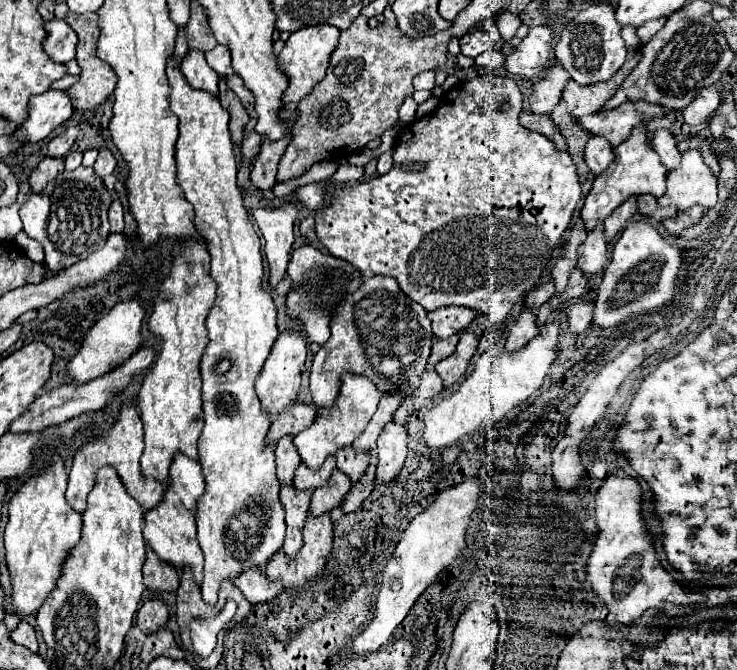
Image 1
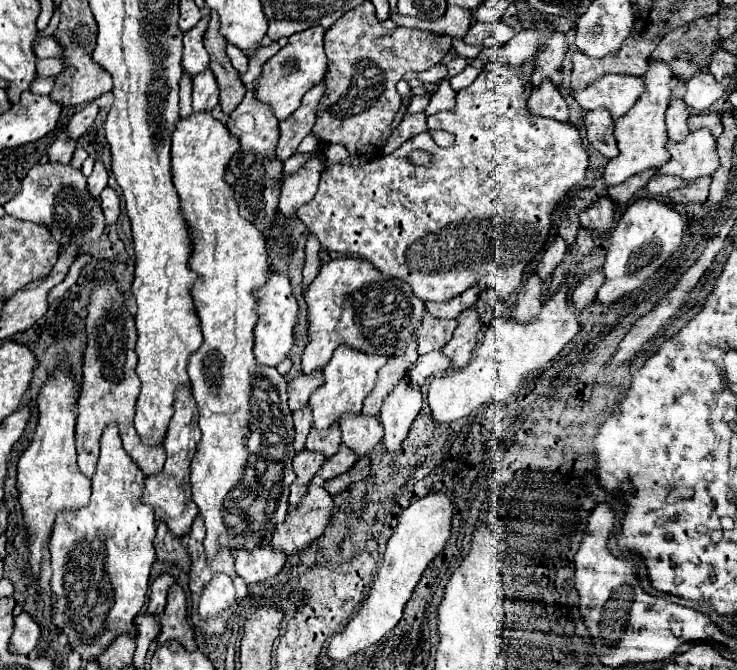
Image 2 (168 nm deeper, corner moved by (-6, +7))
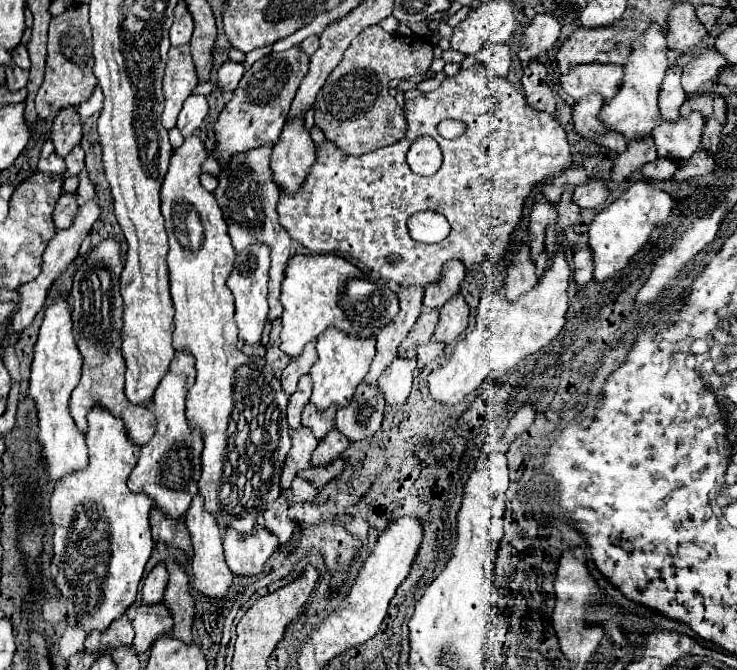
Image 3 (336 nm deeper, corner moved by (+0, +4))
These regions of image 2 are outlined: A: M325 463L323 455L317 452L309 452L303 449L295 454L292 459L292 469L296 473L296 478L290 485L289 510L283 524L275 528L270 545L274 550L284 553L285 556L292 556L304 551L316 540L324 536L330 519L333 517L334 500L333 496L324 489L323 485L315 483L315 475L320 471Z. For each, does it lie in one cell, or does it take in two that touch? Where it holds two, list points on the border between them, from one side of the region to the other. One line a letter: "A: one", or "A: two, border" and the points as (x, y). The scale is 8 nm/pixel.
A: two, border (313, 480), (307, 486), (307, 492), (299, 503), (289, 507)

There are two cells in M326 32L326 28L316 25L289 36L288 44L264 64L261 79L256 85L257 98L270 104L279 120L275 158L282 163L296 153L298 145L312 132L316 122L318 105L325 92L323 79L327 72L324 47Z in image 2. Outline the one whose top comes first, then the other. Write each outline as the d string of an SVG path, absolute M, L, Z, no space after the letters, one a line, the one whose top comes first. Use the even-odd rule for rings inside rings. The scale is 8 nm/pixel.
M316 25L292 34L288 37L288 44L264 64L261 79L256 85L257 98L272 106L279 121L286 120L298 109L308 90L323 83L324 75L327 72L327 57L324 47L326 32L326 28Z
M323 83L308 90L301 100L298 109L286 120L279 121L279 139L275 148L276 160L284 163L298 150L298 145L308 136L316 122L318 105L324 95Z

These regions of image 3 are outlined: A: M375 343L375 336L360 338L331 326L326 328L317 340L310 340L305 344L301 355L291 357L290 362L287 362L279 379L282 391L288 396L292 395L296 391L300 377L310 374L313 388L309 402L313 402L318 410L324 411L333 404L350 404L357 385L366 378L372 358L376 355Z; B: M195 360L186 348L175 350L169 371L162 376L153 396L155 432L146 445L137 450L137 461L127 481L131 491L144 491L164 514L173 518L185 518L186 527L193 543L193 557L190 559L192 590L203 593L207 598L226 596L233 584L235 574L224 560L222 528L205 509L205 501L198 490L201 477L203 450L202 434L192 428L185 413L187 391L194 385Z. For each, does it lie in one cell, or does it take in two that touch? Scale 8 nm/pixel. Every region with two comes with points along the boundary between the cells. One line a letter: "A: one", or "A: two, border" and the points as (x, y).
A: two, border (317, 340), (315, 345), (316, 358), (309, 368), (309, 373)
B: two, border (199, 492), (191, 499), (182, 515), (183, 517)

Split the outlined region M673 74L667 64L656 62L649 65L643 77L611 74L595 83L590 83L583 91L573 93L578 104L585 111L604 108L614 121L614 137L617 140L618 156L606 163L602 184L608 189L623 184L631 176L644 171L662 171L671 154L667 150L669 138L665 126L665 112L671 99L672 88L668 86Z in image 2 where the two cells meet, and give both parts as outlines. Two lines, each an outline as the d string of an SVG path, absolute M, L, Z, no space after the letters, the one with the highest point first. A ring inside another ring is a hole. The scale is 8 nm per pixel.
M656 62L649 65L649 70L643 74L645 91L643 96L634 104L622 118L614 121L614 137L617 140L618 156L606 163L602 184L608 189L623 184L631 176L644 171L662 171L668 164L671 154L667 150L669 138L665 126L665 112L671 99L672 88L668 86L673 74L667 64Z
M611 74L573 93L573 97L585 111L604 108L616 121L634 107L644 91L645 78Z

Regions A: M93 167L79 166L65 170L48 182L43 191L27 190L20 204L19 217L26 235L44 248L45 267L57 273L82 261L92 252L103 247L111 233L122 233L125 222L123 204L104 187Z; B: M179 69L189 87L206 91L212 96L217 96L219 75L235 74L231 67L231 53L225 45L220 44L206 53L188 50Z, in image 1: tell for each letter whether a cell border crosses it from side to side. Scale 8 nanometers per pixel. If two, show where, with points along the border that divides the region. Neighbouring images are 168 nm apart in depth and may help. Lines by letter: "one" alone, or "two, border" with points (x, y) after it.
A: two, border (114, 197), (107, 210), (108, 229), (111, 232)
B: two, border (205, 53), (205, 61), (218, 76)

